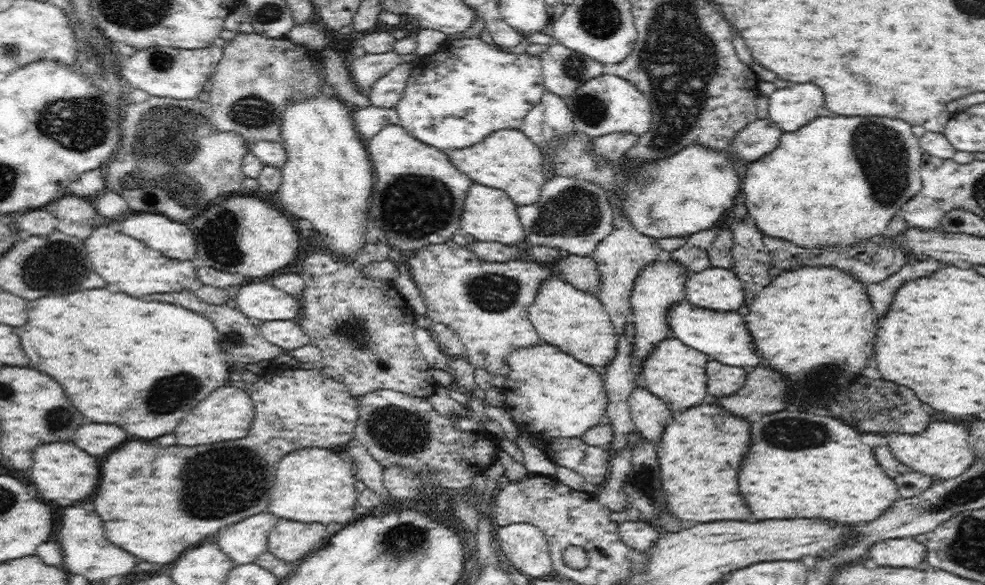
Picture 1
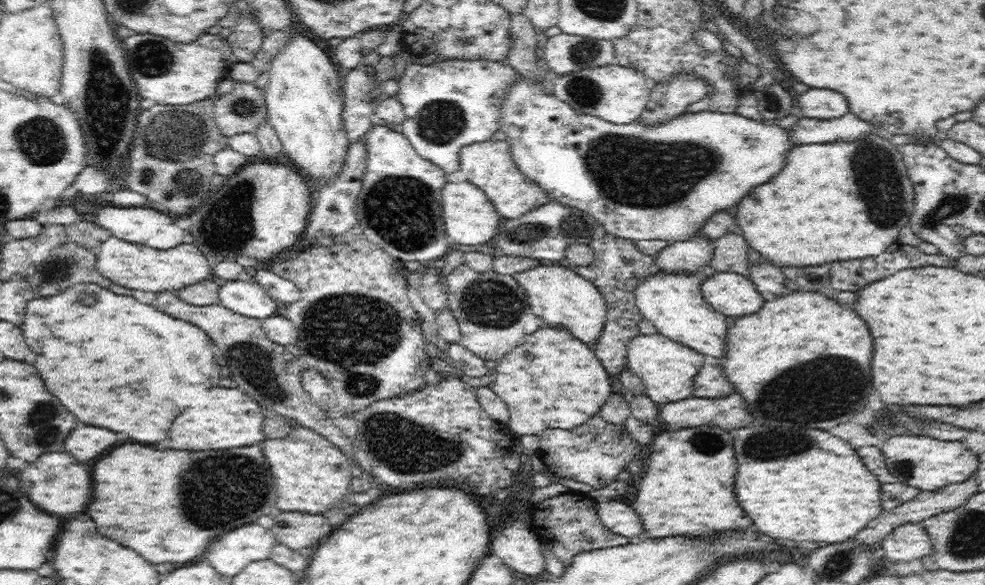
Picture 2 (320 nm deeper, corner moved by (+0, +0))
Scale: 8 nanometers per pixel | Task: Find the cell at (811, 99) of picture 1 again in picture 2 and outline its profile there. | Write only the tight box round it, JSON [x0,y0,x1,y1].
[795,88,848,119]

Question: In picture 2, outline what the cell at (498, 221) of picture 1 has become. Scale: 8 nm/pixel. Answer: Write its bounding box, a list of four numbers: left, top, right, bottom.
[441,181,503,249]

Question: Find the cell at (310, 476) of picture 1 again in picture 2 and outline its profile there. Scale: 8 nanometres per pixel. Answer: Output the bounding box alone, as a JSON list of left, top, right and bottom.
[261,425,353,514]

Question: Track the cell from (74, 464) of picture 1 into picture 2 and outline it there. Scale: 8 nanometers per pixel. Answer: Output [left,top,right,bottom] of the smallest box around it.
[20,452,92,514]

